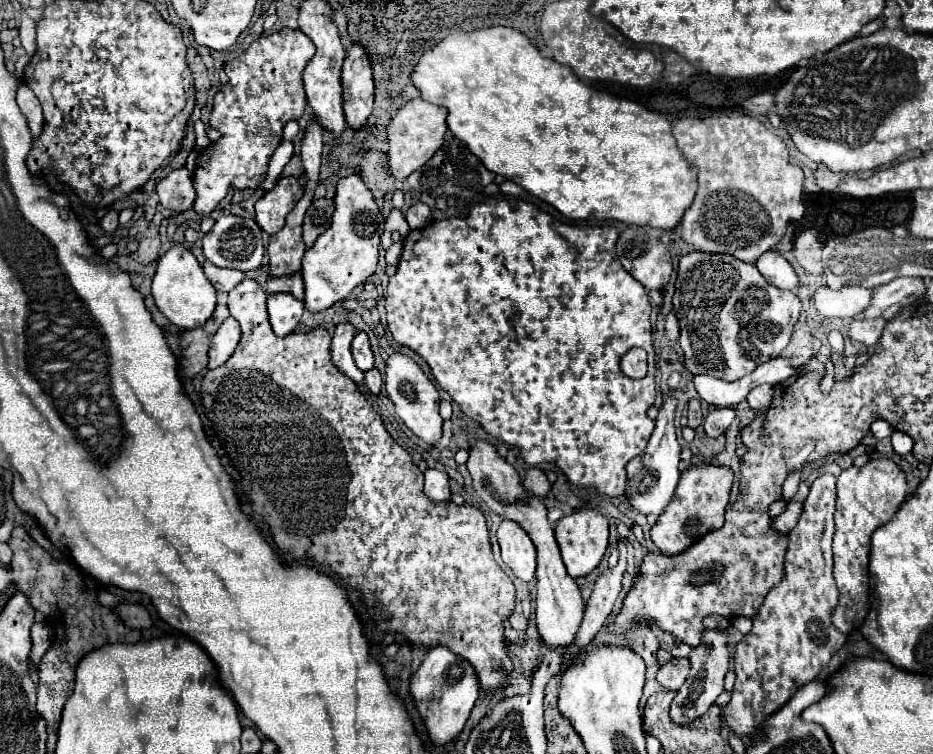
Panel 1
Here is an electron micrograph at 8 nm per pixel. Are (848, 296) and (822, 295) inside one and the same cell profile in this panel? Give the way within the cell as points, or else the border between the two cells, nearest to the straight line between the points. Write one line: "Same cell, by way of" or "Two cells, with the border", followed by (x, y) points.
Same cell, by way of (835, 296)

